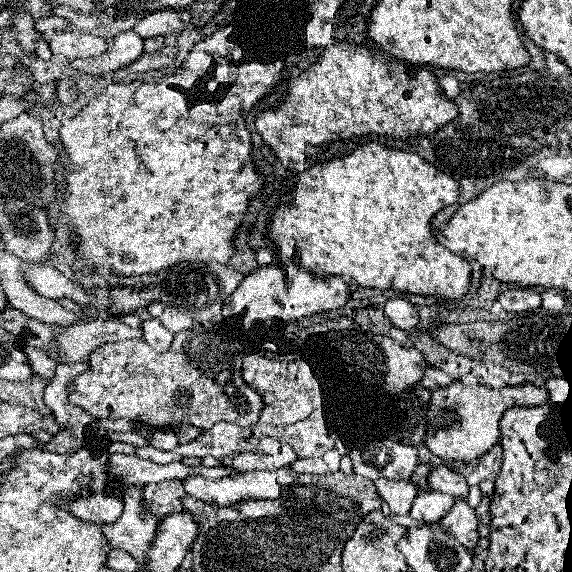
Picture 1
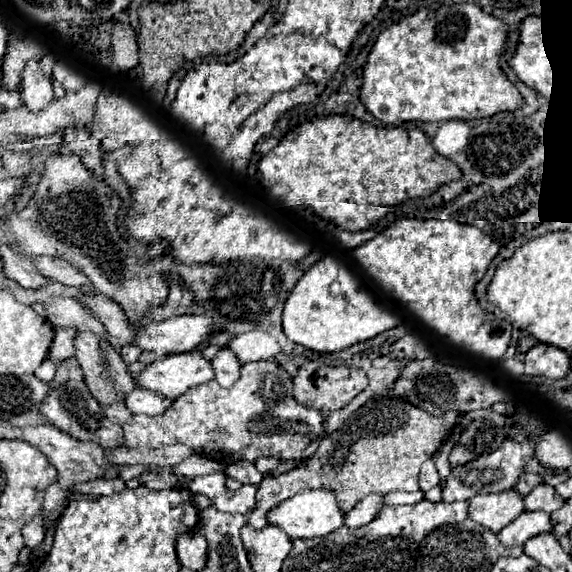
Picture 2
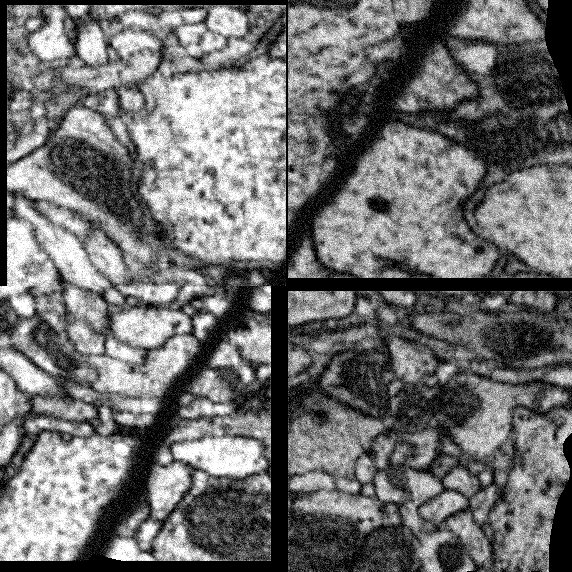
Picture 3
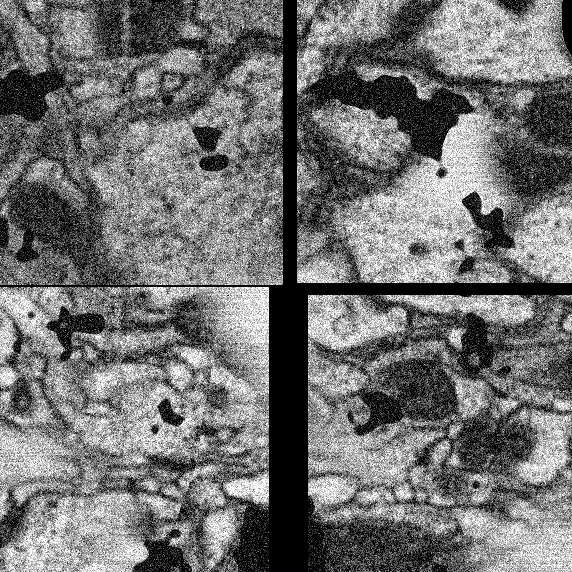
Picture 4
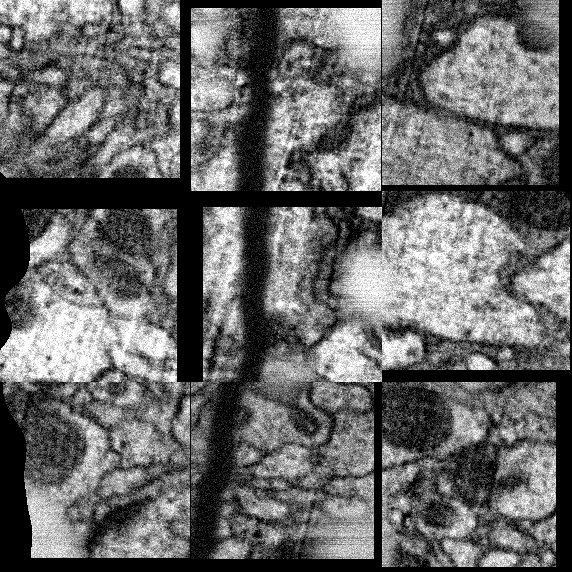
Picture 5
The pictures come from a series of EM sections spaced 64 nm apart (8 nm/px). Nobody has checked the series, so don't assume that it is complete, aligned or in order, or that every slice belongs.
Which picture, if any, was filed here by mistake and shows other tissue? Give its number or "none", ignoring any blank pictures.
none

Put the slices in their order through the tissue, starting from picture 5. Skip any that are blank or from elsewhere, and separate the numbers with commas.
5, 1, 4, 3, 2

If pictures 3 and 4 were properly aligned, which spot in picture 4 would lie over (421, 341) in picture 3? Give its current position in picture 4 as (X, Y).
(483, 380)

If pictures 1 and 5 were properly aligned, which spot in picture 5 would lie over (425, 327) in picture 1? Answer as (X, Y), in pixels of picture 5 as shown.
(491, 386)

